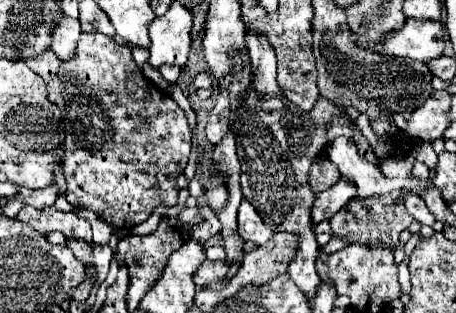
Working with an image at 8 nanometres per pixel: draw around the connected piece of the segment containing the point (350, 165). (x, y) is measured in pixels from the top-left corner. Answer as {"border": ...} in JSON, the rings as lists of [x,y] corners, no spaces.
{"border":[[[336,137],[326,155],[338,165],[340,175],[348,181],[354,181],[358,187],[356,197],[364,199],[364,197],[372,197],[372,195],[380,195],[380,193],[388,193],[392,189],[406,189],[417,195],[424,194],[428,187],[433,183],[428,181],[420,181],[408,178],[388,179],[382,175],[380,167],[366,163],[356,149],[356,143],[348,137]]]}

